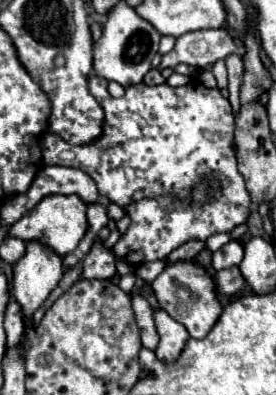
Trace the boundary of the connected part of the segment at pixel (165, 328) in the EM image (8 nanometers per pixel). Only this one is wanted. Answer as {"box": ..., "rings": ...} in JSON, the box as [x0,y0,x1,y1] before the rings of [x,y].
{"box":[155,311,189,363],"rings":[[[155,311],[155,327],[159,331],[159,347],[155,351],[157,359],[163,363],[175,363],[181,353],[185,343],[189,341],[189,333],[181,323],[177,323],[173,317],[169,317],[165,311]]]}

